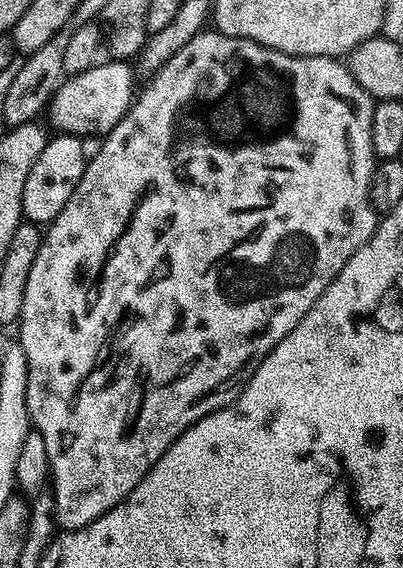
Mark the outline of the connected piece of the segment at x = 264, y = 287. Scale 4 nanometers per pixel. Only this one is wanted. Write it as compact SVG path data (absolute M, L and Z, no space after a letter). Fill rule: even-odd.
M205 30L199 32L170 62L166 62L151 77L152 81L144 88L144 93L137 95L133 99L132 107L128 113L120 119L118 126L110 130L108 135L103 137L100 149L96 153L91 153L90 159L84 165L84 173L80 179L80 184L70 194L70 202L62 206L58 218L54 218L52 223L47 225L40 241L40 249L34 258L34 266L30 266L30 278L26 278L26 298L20 311L18 321L18 339L22 350L26 354L28 363L28 381L26 382L26 406L28 407L28 419L31 427L40 432L43 441L46 444L46 454L49 455L50 488L55 495L56 510L55 523L64 530L75 530L84 528L90 522L94 522L102 514L106 514L117 504L124 503L124 499L142 482L142 478L152 469L154 462L166 454L166 450L176 441L183 432L194 422L198 422L204 416L209 416L212 412L217 412L219 408L225 408L231 404L240 394L241 388L248 383L248 380L254 374L254 370L302 322L302 318L314 306L314 302L334 282L334 278L346 266L346 262L353 256L360 247L368 241L374 234L378 223L378 213L372 206L372 199L368 196L370 182L372 181L372 170L374 167L374 157L372 154L372 110L374 107L373 97L368 95L367 90L362 87L352 76L352 69L347 63L330 56L291 56L282 54L273 48L267 48L261 44L255 44L252 40L243 40L227 36L215 30Z

